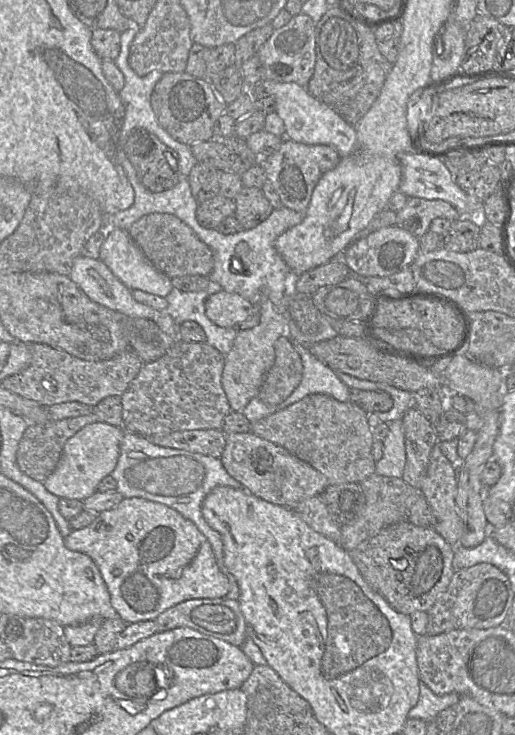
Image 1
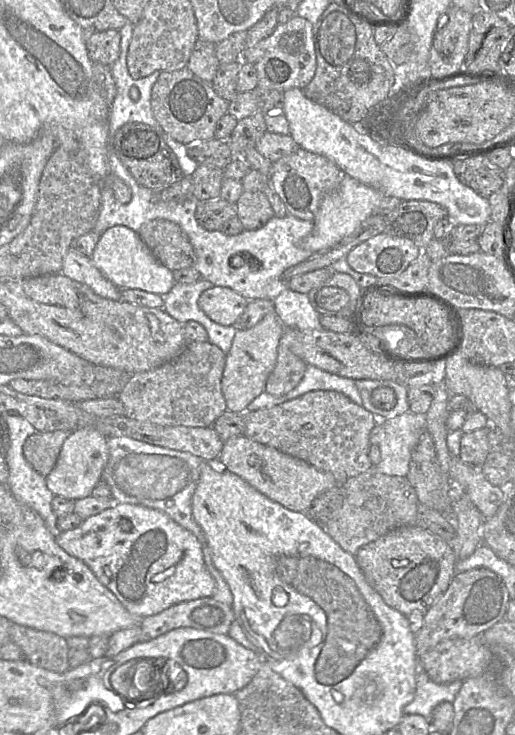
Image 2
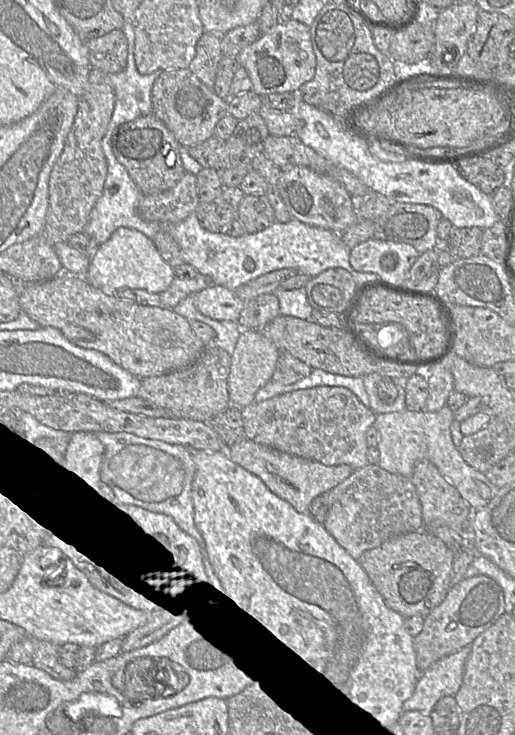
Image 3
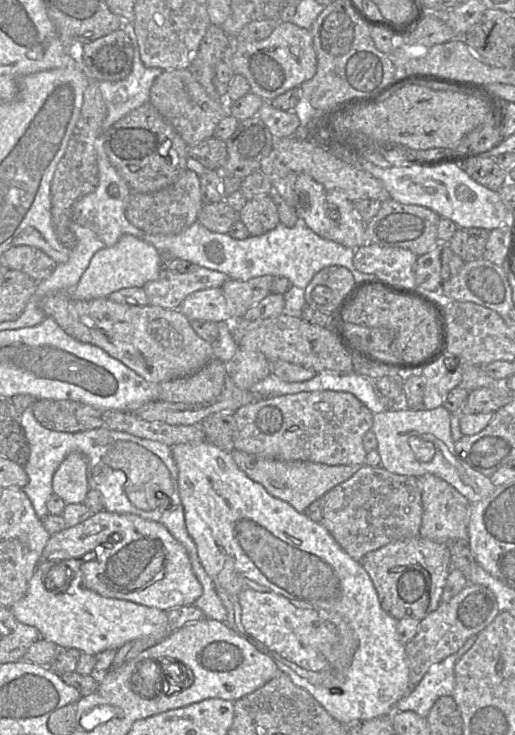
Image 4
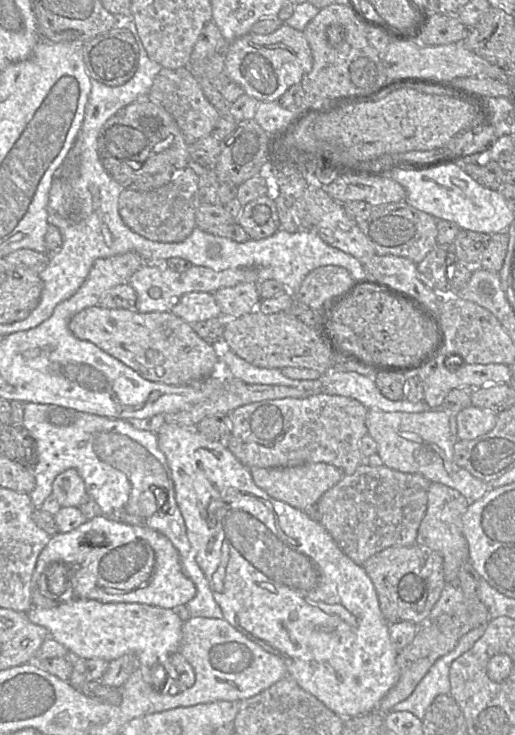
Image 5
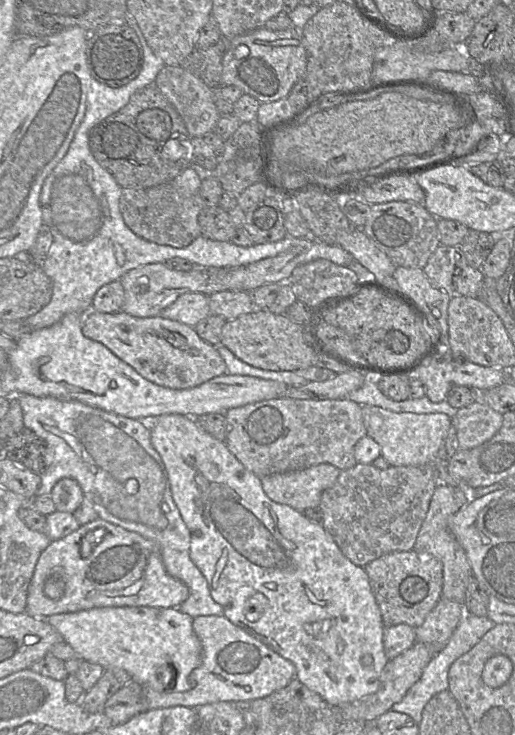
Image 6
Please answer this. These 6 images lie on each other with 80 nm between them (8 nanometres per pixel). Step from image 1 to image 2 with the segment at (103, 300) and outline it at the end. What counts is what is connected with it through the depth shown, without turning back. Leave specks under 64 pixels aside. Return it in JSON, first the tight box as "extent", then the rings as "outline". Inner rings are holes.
{"extent":[61,250,121,301],"outline":[[[68,250],[63,259],[61,273],[87,285],[95,294],[112,301],[121,300],[121,290],[109,281],[87,257],[75,250]]]}

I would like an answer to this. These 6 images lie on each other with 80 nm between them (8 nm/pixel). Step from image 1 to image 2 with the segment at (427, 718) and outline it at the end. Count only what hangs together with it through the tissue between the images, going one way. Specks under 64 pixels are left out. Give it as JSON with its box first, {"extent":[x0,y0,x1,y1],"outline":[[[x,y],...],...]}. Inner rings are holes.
{"extent":[403,670,462,718],"outline":[[[419,670],[415,697],[404,707],[403,714],[428,718],[437,705],[442,702],[452,703],[455,700],[462,682],[457,680],[448,684],[437,684],[423,670]]]}

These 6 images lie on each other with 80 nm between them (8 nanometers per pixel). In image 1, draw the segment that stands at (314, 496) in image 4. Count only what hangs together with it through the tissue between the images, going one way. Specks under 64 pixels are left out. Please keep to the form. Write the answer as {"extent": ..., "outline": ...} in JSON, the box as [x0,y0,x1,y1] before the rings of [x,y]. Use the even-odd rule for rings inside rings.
{"extent":[220,431,328,510],"outline":[[[251,431],[226,434],[220,460],[226,472],[238,481],[243,489],[262,500],[293,510],[304,500],[322,493],[328,486],[327,478],[311,465],[291,454],[285,448],[259,437]]]}

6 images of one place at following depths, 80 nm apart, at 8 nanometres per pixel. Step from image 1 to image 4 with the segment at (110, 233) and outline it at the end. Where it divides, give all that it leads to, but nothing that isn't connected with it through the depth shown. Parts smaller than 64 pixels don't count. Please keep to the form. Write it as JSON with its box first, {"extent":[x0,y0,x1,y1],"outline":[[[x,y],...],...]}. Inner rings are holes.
{"extent":[70,234,163,301],"outline":[[[124,234],[115,245],[100,249],[93,255],[78,284],[70,291],[70,295],[85,301],[107,298],[117,290],[143,287],[146,283],[158,279],[163,268],[163,256],[153,245],[133,235]]]}

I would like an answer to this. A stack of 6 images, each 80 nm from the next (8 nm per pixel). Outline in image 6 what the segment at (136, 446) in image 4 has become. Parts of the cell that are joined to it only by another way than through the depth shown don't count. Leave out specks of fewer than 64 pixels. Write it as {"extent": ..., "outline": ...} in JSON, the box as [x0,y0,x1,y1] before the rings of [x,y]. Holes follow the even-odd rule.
{"extent":[17,394,223,618],"outline":[[[19,394],[17,399],[21,405],[24,427],[42,438],[47,445],[47,467],[40,474],[41,484],[35,496],[51,495],[53,487],[62,478],[74,479],[80,485],[84,499],[91,502],[98,518],[136,532],[157,544],[167,573],[189,589],[188,598],[178,607],[180,611],[192,618],[223,616],[223,608],[212,598],[206,578],[191,560],[190,531],[173,500],[167,471],[151,443],[150,431],[141,420],[109,413],[76,400],[29,394]]]}

